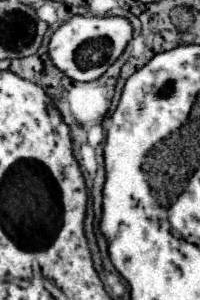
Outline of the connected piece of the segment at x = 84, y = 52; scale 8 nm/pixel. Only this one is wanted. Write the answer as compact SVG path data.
M72 16L50 38L48 56L52 64L70 80L88 82L100 78L122 54L132 38L132 26L126 18L96 18L96 16Z

